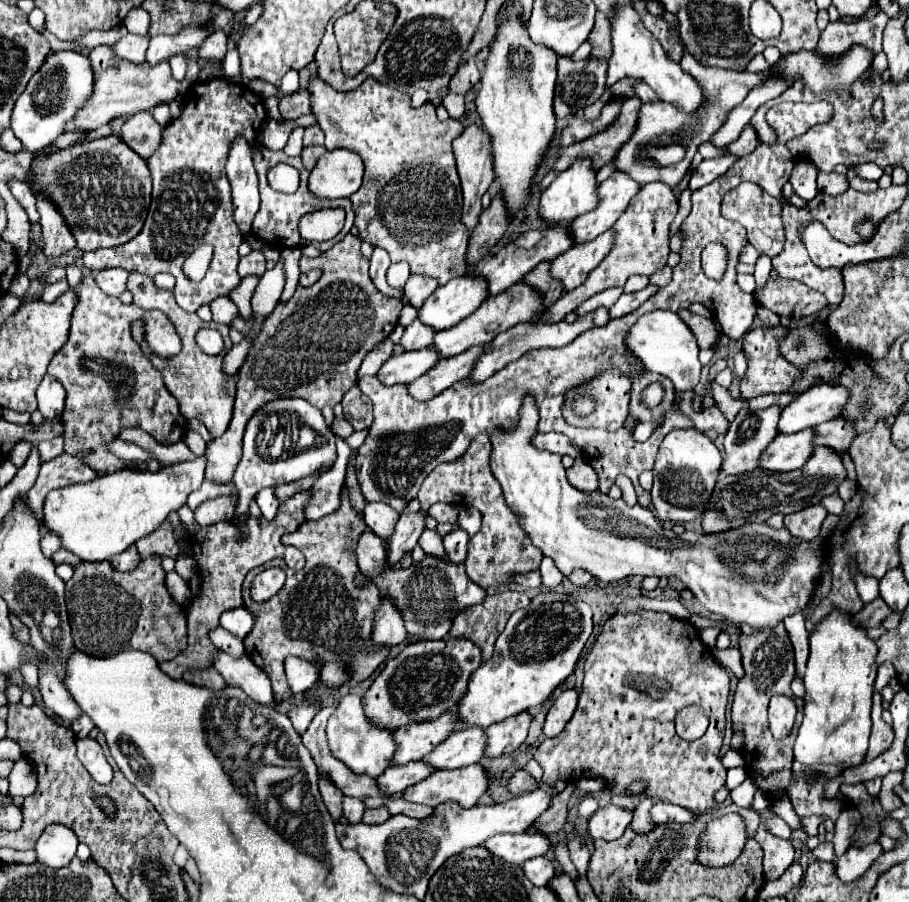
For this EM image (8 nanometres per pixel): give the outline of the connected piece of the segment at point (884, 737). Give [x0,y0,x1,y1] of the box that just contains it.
[866,693,892,761]

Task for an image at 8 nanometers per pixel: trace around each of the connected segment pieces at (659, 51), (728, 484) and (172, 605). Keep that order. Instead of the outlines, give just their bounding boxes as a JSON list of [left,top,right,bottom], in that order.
[[606,5,702,113],[702,447,846,533],[68,557,186,663]]

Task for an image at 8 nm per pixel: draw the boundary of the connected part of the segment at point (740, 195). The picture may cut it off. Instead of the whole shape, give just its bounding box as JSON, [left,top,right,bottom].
[722,183,786,257]

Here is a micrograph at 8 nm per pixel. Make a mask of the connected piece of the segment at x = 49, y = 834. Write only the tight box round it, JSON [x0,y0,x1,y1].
[36,825,78,867]

